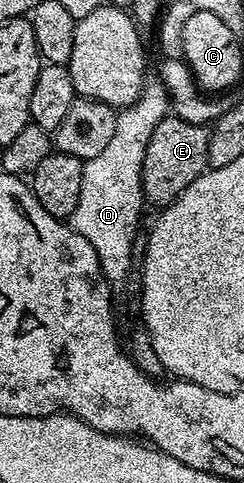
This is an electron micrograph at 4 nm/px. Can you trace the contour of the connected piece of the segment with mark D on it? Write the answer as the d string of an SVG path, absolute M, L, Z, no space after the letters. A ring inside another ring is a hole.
M153 81L141 91L131 105L116 115L113 139L103 152L84 162L78 207L68 219L69 225L90 241L98 253L103 276L112 288L113 297L120 297L132 272L132 245L140 226L140 213L146 207L142 188L142 160L154 128L169 113L169 98L161 81ZM140 226L140 227L139 227Z

